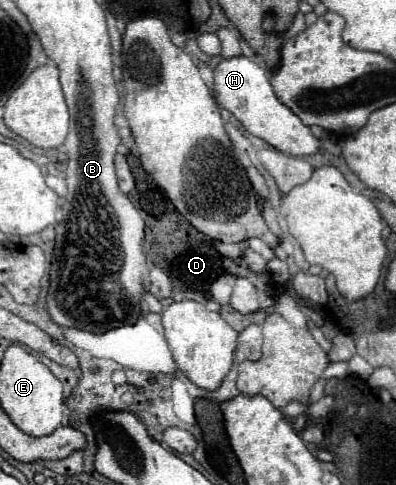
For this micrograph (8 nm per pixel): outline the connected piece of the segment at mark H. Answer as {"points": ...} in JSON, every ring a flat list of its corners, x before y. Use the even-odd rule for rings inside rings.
{"points":[[238,55,230,59,222,59,214,67,214,89,212,95,216,103,224,109,228,109,242,125,244,129,254,135,264,139,268,145,282,153,290,153,296,157,312,155,318,151,320,143,312,135,310,127,302,125,302,121,286,107,280,103,280,99,274,95,274,89,268,81,266,71,252,59]]}

